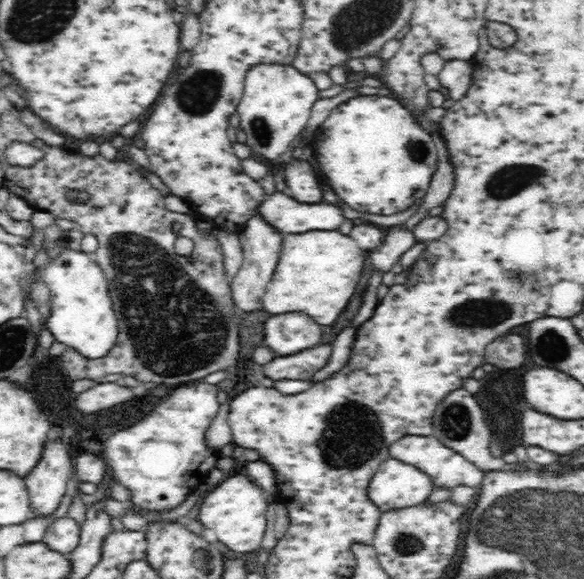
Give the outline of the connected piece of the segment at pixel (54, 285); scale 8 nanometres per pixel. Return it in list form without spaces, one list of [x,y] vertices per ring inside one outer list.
[[[66,250],[44,265],[40,272],[50,294],[50,311],[42,323],[43,329],[52,334],[54,341],[67,349],[74,349],[90,361],[110,354],[119,336],[119,325],[106,276],[93,257],[84,252]]]

